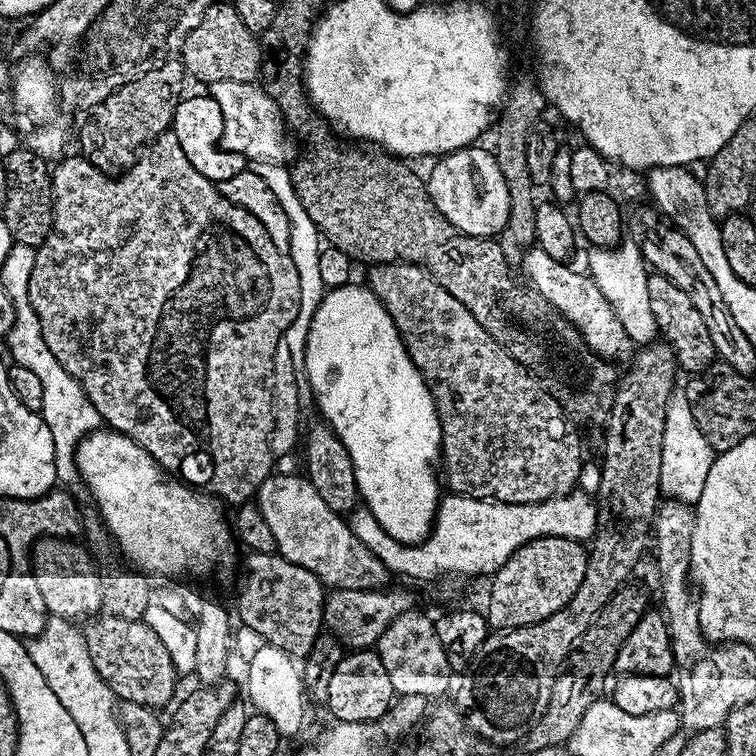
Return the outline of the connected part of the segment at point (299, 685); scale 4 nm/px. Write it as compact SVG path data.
M265 644L254 658L247 661L248 676L246 678L246 695L249 705L259 714L272 722L281 737L296 735L304 724L304 691L303 671L297 661L288 652Z

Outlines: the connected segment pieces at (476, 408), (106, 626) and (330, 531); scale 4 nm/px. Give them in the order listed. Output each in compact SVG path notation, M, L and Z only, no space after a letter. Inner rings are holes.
M377 264L367 272L367 287L386 306L390 318L394 318L406 350L436 403L440 415L442 480L447 491L503 504L537 504L571 494L580 483L580 467L586 463L580 449L580 436L567 416L522 416L526 408L524 378L531 378L532 373L498 346L498 342L478 326L478 318L424 268L416 264Z
M100 614L89 619L82 631L86 650L90 652L98 674L102 674L117 701L138 702L153 710L173 703L172 695L176 692L178 681L174 662L158 634L154 634L154 630L143 620L127 621L125 618Z
M279 472L268 476L256 495L257 506L274 535L277 553L310 570L321 584L332 590L385 587L390 578L385 564L359 540L351 525L328 507L308 478L300 476Z

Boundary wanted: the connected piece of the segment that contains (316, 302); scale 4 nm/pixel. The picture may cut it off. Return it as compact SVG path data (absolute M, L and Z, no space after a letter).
M261 160L251 161L250 170L270 186L274 198L282 202L282 210L286 210L286 218L290 218L290 246L287 254L294 262L294 270L298 270L298 314L294 314L294 322L286 326L284 341L290 349L290 358L294 358L294 370L300 374L304 371L304 351L306 350L306 338L310 334L310 322L322 302L326 287L322 282L321 271L318 267L319 254L322 249L322 237L320 231L310 222L310 214L298 202L298 194L294 194L291 171L283 164L267 164Z

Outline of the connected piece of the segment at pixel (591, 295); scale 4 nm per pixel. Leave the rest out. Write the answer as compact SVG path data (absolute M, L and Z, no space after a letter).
M533 246L527 249L520 262L525 274L528 276L529 285L536 294L552 308L555 308L561 316L564 316L576 329L583 334L583 340L593 353L607 360L627 361L634 352L634 345L625 332L622 322L619 322L613 308L606 301L597 284L592 280L591 275L583 271L574 272L567 263L554 260L548 256L540 247Z

